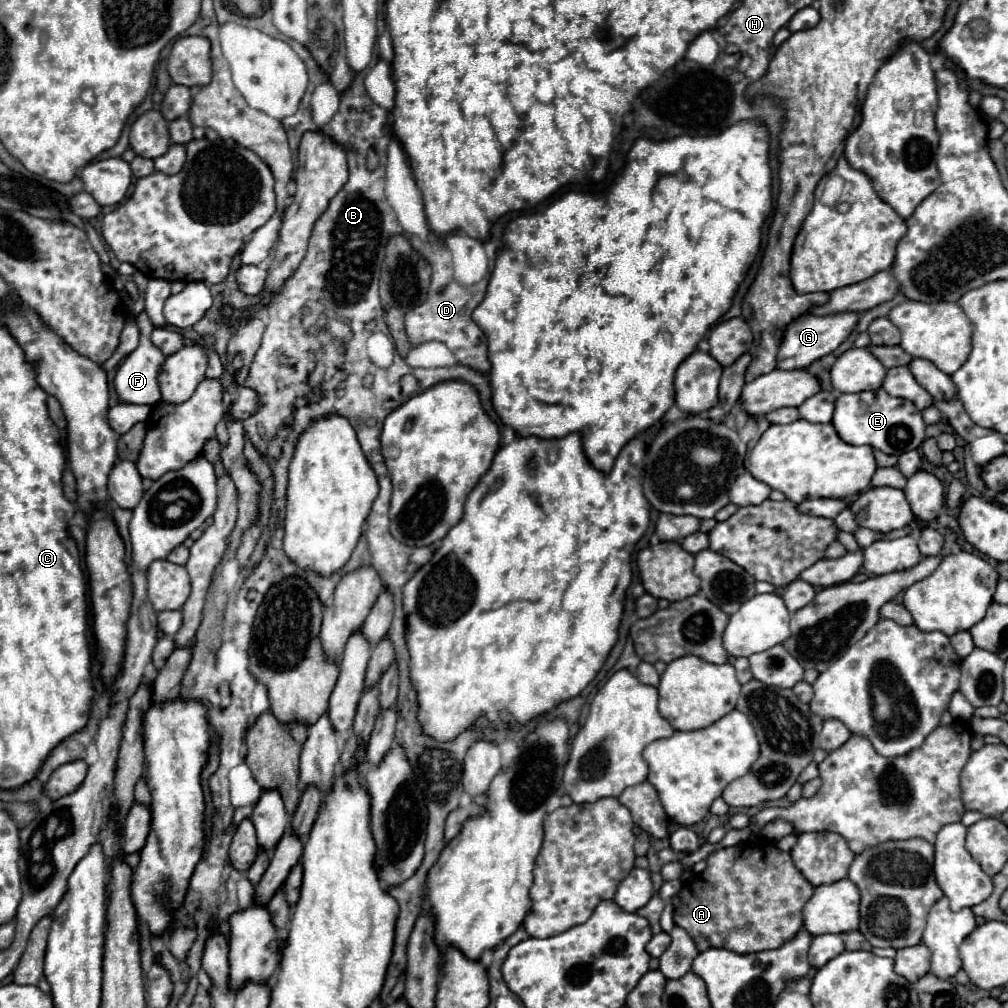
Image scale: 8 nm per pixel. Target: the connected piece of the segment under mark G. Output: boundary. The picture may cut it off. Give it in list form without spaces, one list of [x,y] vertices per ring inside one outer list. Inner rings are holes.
[[[842,311],[842,313],[832,313],[832,315],[814,315],[814,313],[806,313],[796,317],[784,331],[782,337],[782,345],[778,351],[778,367],[780,369],[804,369],[808,367],[812,361],[832,353],[854,329],[854,325],[858,323],[858,313],[854,311]]]

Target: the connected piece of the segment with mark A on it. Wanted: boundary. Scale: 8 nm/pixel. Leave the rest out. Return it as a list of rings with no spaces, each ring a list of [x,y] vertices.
[[[742,843],[714,851],[706,863],[708,867],[702,873],[704,883],[690,883],[688,889],[680,891],[680,905],[674,911],[674,923],[690,933],[698,951],[706,951],[710,947],[722,947],[736,953],[776,949],[802,929],[802,907],[812,897],[814,887],[794,867],[790,853],[782,853],[770,843]]]

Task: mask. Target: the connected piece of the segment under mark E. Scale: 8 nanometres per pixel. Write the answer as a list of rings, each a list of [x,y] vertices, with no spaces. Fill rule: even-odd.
[[[884,389],[862,391],[854,395],[838,395],[832,425],[840,439],[850,445],[870,445],[888,455],[902,455],[906,451],[918,449],[926,439],[926,425],[920,411],[908,399],[890,397]]]

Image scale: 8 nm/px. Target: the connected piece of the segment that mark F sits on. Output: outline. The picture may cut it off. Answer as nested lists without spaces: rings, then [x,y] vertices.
[[[142,311],[136,317],[136,323],[138,323],[138,329],[140,329],[140,345],[138,345],[138,349],[134,349],[118,365],[118,371],[116,371],[116,377],[114,377],[114,389],[116,389],[118,397],[120,397],[120,401],[124,401],[124,403],[132,403],[132,405],[158,405],[162,401],[160,385],[158,385],[158,371],[160,371],[160,365],[164,363],[166,355],[158,347],[154,347],[152,341],[150,341],[150,333],[152,333],[154,325],[148,319],[146,311]]]

